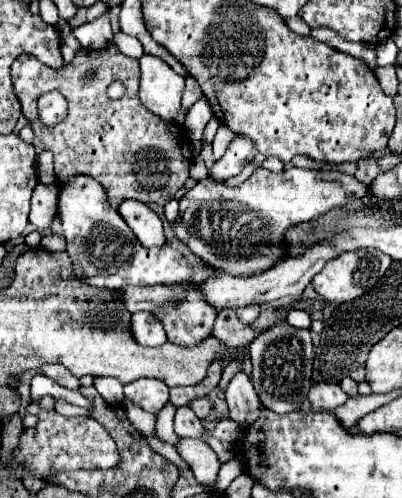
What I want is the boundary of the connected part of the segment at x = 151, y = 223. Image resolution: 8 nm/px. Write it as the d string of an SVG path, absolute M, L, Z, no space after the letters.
M125 200L117 210L145 248L161 248L165 244L163 222L147 204L139 200Z

